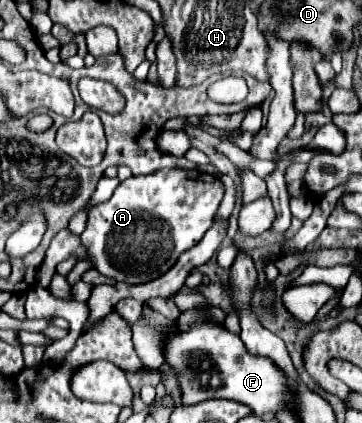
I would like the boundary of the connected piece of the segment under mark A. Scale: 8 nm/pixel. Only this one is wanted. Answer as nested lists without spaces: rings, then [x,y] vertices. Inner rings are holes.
[[[162,168],[146,176],[130,176],[118,184],[108,202],[90,210],[86,230],[80,238],[100,274],[128,284],[150,282],[170,270],[182,252],[204,238],[212,228],[212,218],[222,196],[222,180],[196,168]]]

